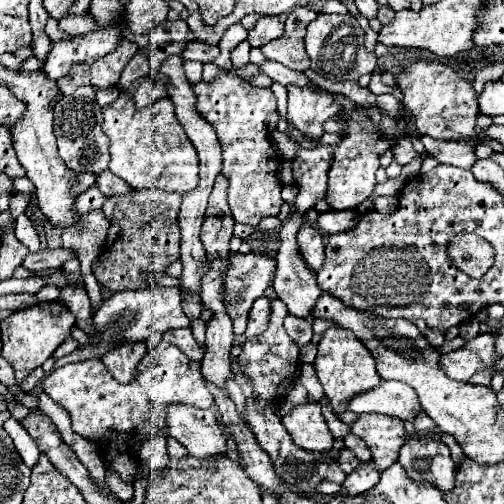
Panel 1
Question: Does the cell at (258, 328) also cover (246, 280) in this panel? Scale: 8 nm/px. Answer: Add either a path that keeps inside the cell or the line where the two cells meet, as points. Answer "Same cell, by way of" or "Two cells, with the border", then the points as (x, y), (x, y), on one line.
Two cells, with the border (243, 334), (245, 332), (245, 329), (247, 328), (248, 314), (252, 309), (252, 304), (260, 296), (263, 296)

